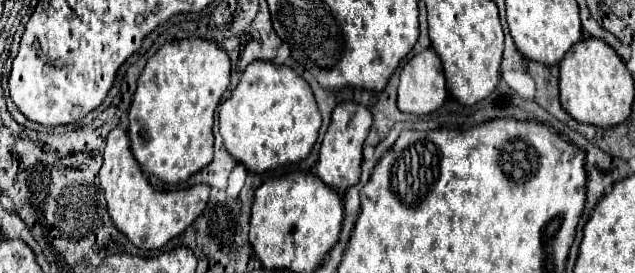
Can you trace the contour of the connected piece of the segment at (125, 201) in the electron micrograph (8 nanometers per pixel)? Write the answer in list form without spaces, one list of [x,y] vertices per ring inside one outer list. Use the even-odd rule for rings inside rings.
[[[120,127],[112,129],[106,137],[104,163],[100,169],[100,185],[104,189],[104,197],[108,203],[108,213],[114,225],[136,245],[142,249],[160,249],[170,239],[180,235],[206,207],[210,187],[194,185],[184,191],[156,191],[144,177],[140,165],[136,163],[128,133]]]

